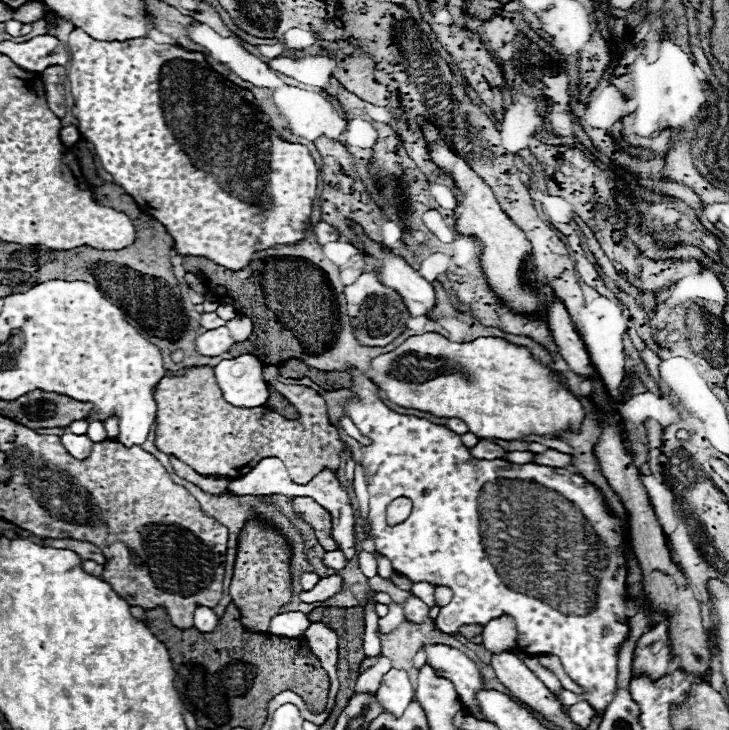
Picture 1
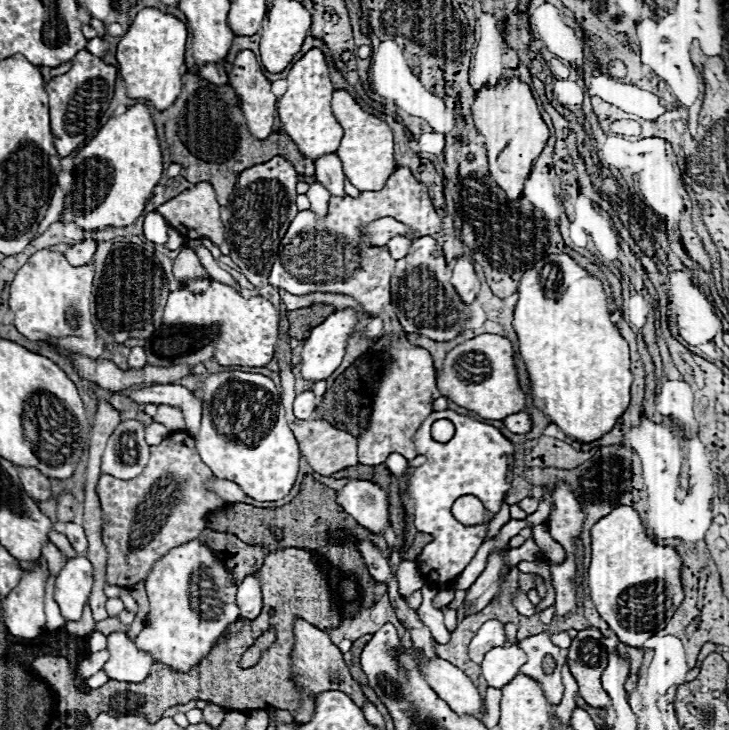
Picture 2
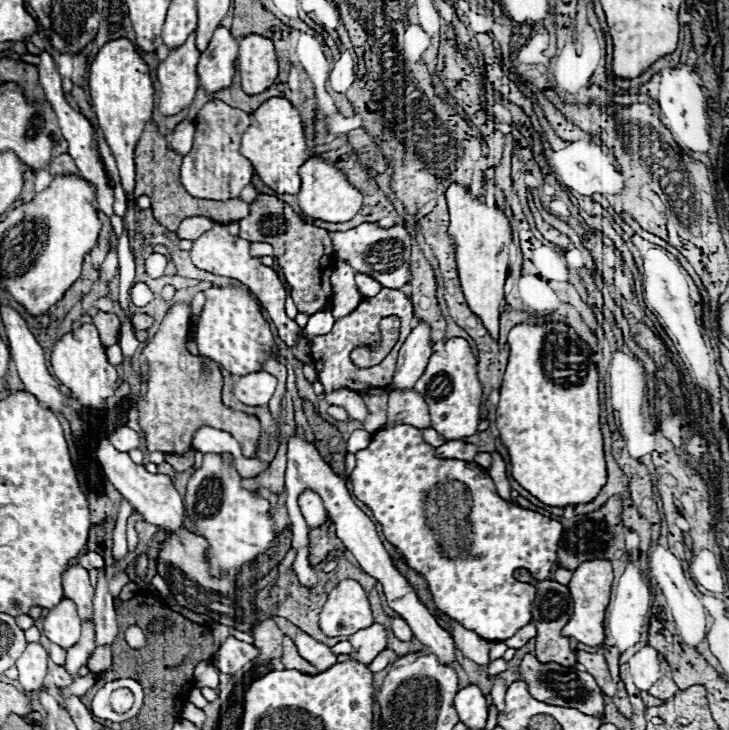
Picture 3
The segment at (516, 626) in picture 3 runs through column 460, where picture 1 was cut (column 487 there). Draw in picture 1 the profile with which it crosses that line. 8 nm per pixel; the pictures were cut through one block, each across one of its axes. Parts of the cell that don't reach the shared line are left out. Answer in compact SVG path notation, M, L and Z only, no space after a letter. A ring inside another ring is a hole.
M350 368L350 376L352 376L352 390L354 396L348 398L348 402L344 404L344 410L348 414L348 418L356 424L356 428L372 440L372 444L366 446L364 450L364 458L362 458L362 466L366 470L366 482L368 482L368 494L370 494L370 534L374 538L374 548L384 554L390 562L392 568L406 574L412 582L428 582L428 584L438 584L438 586L448 586L454 596L452 602L442 606L440 612L435 619L438 628L442 632L458 632L458 628L462 624L480 624L482 628L494 620L500 618L504 614L512 616L516 620L516 630L518 630L518 644L526 646L526 650L530 654L554 654L562 660L564 670L568 672L568 676L586 690L586 694L582 696L584 700L588 700L598 712L606 710L606 706L614 700L614 692L616 692L616 660L618 660L618 652L620 646L628 634L628 618L624 616L624 608L626 608L626 588L624 588L624 580L626 580L626 570L624 570L624 558L622 558L622 524L616 516L612 516L602 500L602 494L598 492L598 488L594 484L590 484L586 478L582 478L580 474L568 472L564 468L552 468L552 466L538 466L538 464L512 464L506 460L476 460L470 456L468 448L460 442L460 436L452 430L448 430L446 426L438 426L432 424L424 418L416 418L416 416L404 416L404 414L396 414L392 412L380 398L380 390L376 388L376 384L372 384L372 380L368 380L364 374L360 374L356 368ZM486 484L494 484L494 492L486 490ZM484 488L484 494L482 494ZM398 496L406 496L412 500L412 514L408 516L408 520L404 520L398 526L388 526L386 524L386 506L398 498Z

